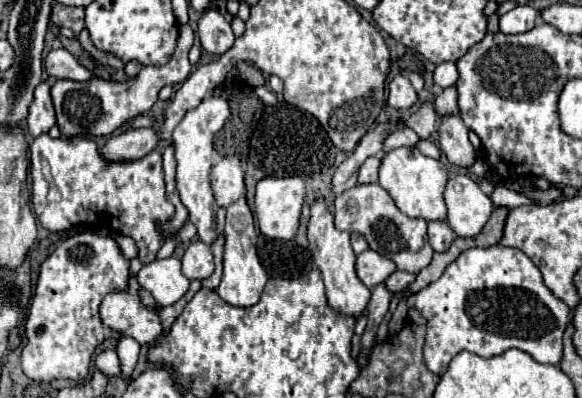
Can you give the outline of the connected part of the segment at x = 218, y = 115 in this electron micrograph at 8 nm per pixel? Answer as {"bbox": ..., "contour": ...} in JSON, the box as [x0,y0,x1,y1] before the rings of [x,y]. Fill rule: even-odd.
{"bbox":[173,93,231,245],"contour":[[[209,93],[195,109],[183,115],[183,119],[173,131],[173,149],[175,149],[175,159],[177,159],[177,191],[179,191],[183,205],[189,211],[189,221],[197,227],[199,239],[207,245],[215,241],[215,209],[217,209],[215,195],[209,183],[211,157],[215,151],[213,139],[223,129],[229,117],[231,117],[231,111],[229,111],[227,101]]]}

